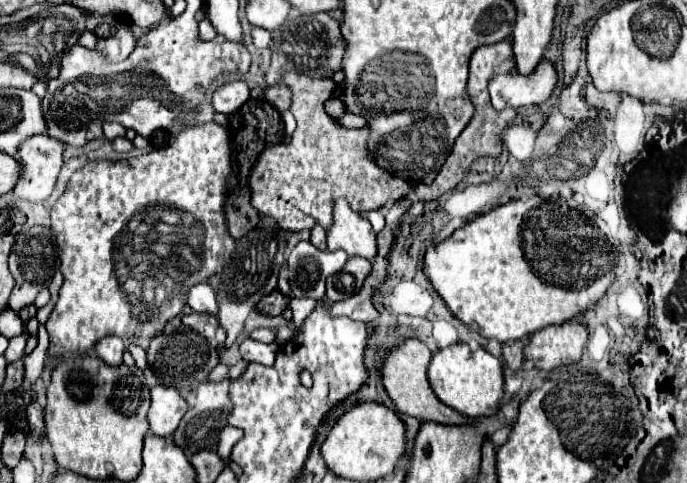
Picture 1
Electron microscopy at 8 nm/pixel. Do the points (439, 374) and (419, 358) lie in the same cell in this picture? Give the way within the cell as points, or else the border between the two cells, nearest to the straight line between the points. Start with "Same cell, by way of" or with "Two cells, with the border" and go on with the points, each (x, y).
Two cells, with the border (434, 349), (427, 374), (431, 388), (443, 404), (459, 411), (462, 415), (469, 418), (470, 421)

